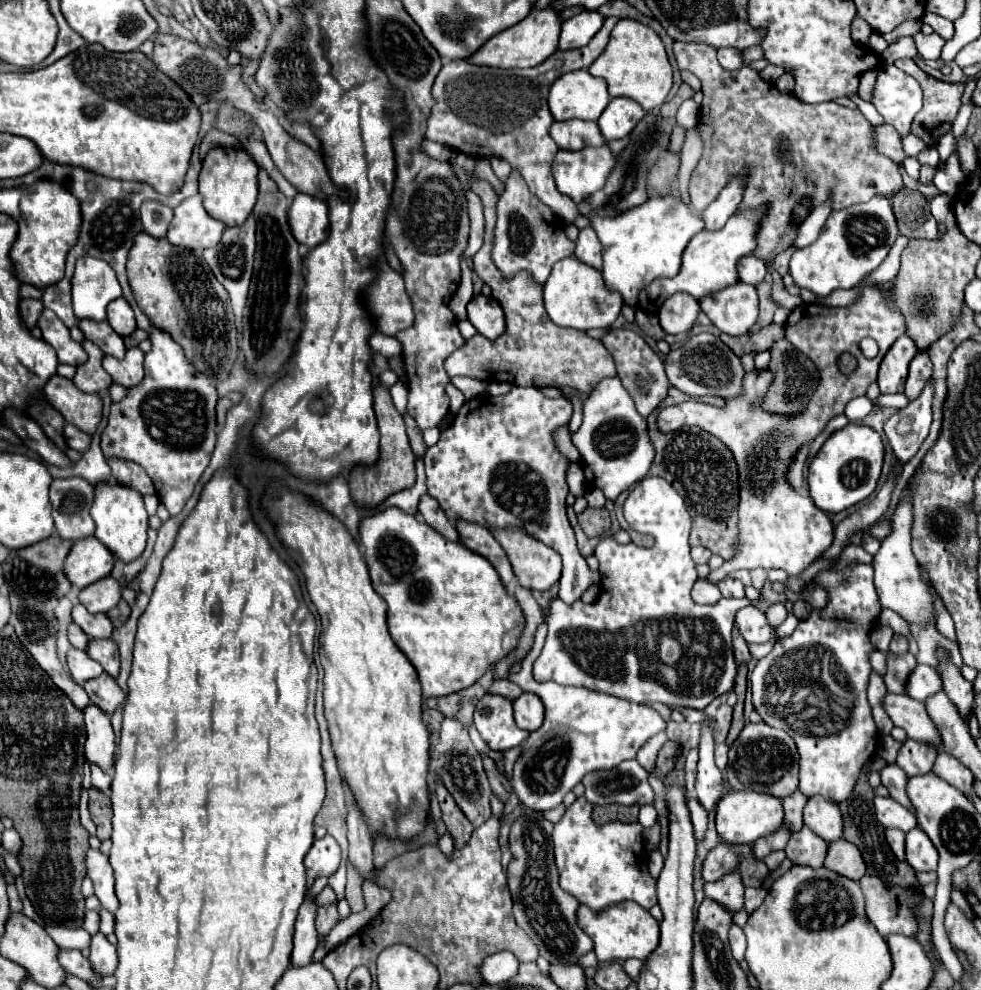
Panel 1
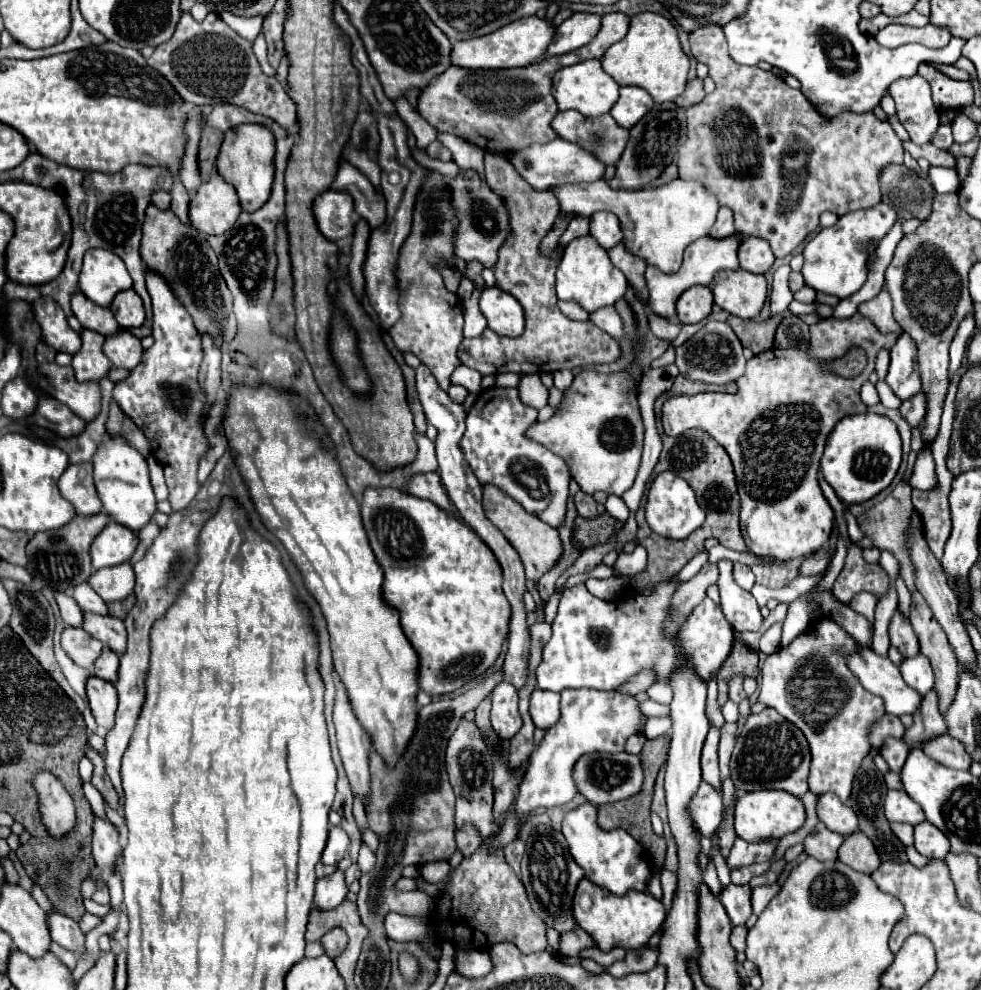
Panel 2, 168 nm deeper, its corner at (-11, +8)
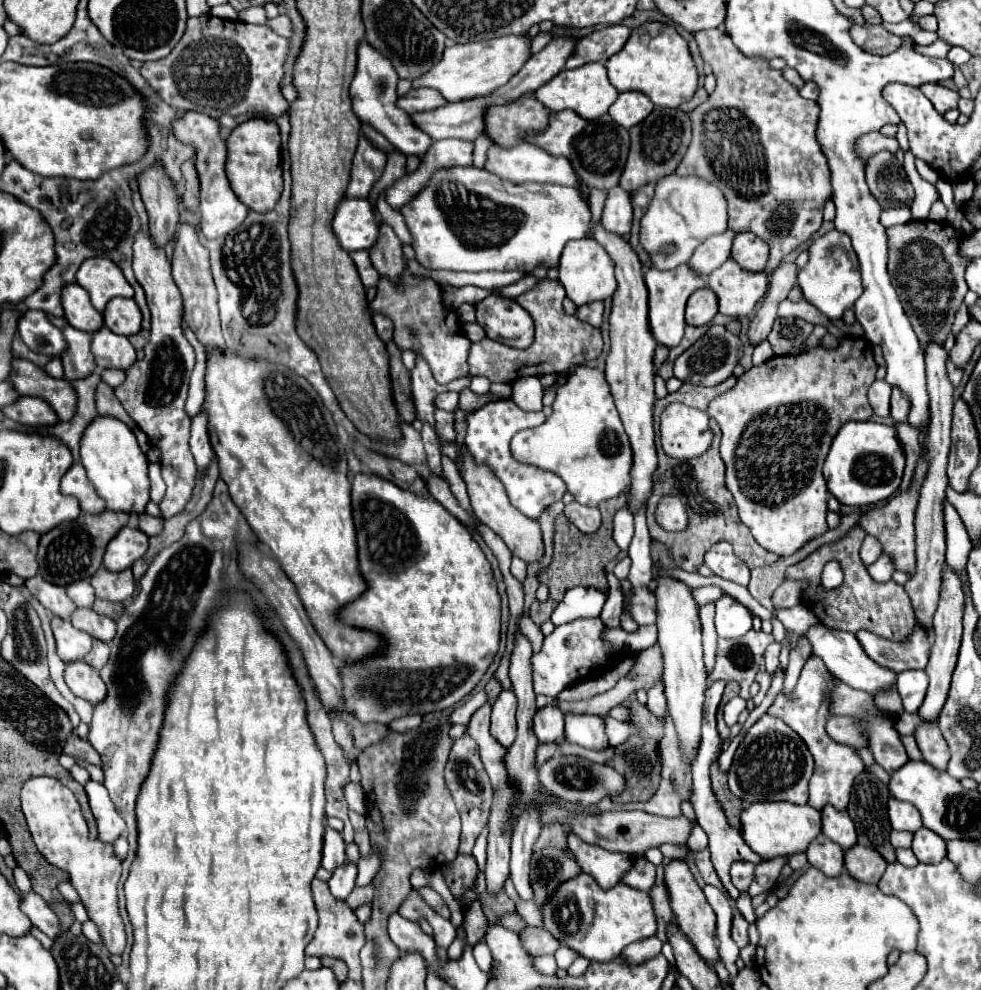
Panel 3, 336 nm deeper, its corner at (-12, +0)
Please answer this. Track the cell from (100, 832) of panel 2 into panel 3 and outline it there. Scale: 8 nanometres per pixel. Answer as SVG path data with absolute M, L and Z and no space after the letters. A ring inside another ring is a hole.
M89 781L85 785L85 791L87 791L89 805L91 805L91 811L95 815L97 827L99 827L97 839L99 841L105 841L105 843L115 843L115 839L119 839L121 833L127 827L125 827L125 821L119 817L113 801L109 799L107 789L101 783Z

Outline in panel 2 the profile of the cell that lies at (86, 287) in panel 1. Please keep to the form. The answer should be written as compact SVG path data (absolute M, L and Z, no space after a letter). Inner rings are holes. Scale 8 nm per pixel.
M88 249L80 271L80 291L100 307L110 307L116 293L130 289L124 261L106 249Z

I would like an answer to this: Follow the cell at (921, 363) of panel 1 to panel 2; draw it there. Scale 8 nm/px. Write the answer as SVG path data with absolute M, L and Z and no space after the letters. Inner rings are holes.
M918 393L916 397L904 401L900 405L900 415L912 429L920 427L922 419L924 419L924 397L920 397L920 393Z

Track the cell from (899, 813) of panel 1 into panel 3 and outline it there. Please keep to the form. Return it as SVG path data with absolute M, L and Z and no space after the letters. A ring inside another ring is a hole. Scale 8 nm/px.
M895 797L889 799L889 821L891 821L893 829L897 829L897 831L911 831L911 833L915 833L917 829L923 827L919 811L911 803L899 801Z

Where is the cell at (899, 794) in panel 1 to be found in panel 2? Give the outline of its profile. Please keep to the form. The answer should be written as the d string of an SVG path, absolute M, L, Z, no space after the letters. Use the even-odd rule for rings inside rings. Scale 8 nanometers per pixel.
M894 737L884 739L884 745L880 747L880 755L884 757L890 771L894 771L894 773L898 773L904 767L908 751L910 751L910 747L902 739L894 739Z

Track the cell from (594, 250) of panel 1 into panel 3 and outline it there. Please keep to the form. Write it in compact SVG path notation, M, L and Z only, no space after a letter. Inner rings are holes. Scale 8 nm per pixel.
M621 187L609 189L605 209L601 215L601 225L605 231L627 237L631 231L631 219L633 219L633 209L629 201L629 193L623 191Z

